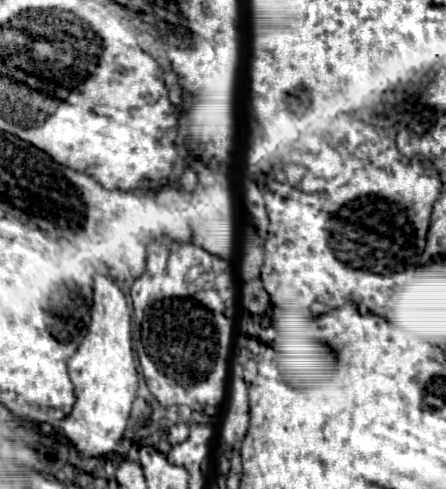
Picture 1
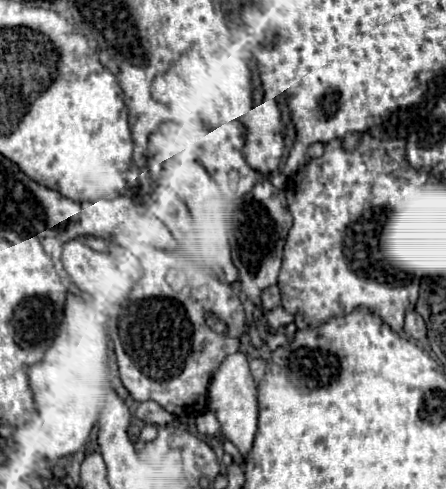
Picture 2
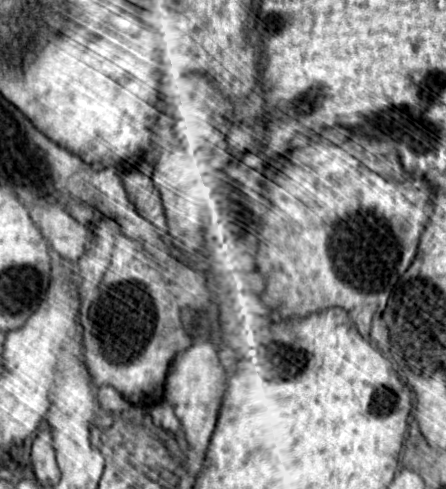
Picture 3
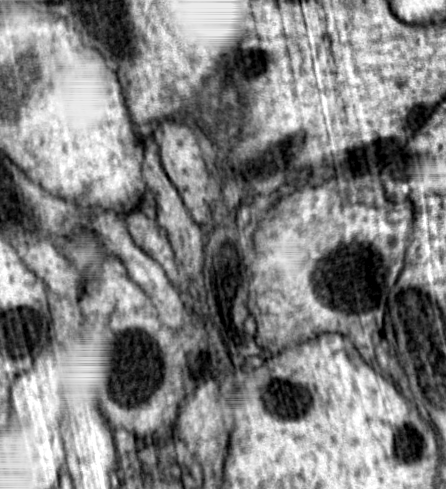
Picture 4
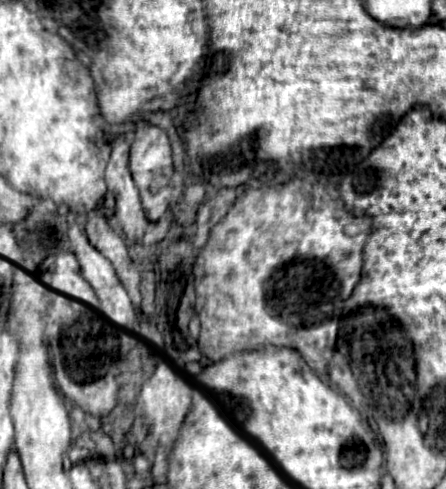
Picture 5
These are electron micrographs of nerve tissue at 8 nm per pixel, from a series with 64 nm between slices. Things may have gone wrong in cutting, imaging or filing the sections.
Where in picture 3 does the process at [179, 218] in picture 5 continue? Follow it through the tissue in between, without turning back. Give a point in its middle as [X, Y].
[240, 139]

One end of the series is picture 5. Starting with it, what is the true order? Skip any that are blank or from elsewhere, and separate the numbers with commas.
5, 4, 3, 2, 1

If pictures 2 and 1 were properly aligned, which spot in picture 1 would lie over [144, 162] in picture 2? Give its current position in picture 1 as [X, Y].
[187, 143]

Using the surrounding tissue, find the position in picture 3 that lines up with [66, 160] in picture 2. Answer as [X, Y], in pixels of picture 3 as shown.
[80, 117]

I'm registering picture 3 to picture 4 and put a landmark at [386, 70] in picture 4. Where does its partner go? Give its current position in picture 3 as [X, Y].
[402, 32]

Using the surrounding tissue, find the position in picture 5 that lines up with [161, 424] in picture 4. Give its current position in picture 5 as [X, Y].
[117, 404]

